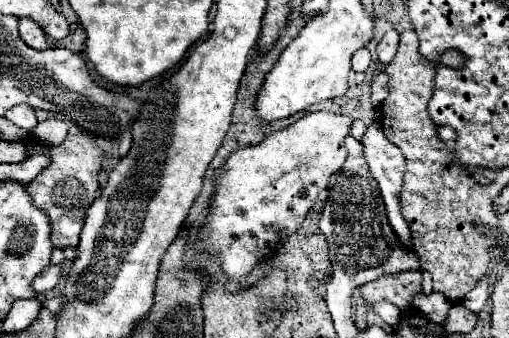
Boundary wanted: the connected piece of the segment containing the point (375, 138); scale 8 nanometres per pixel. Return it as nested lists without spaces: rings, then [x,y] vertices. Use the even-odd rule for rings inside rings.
[[[370,124],[366,130],[366,138],[364,138],[364,152],[366,152],[366,162],[372,170],[372,176],[376,178],[376,182],[380,184],[380,192],[386,204],[386,214],[388,214],[388,222],[392,224],[394,234],[398,236],[402,248],[412,248],[412,232],[408,228],[408,222],[402,218],[400,214],[400,188],[402,188],[402,178],[404,178],[404,156],[400,156],[398,148],[394,144],[388,144],[388,140],[384,140],[384,132],[380,128],[380,124]]]

